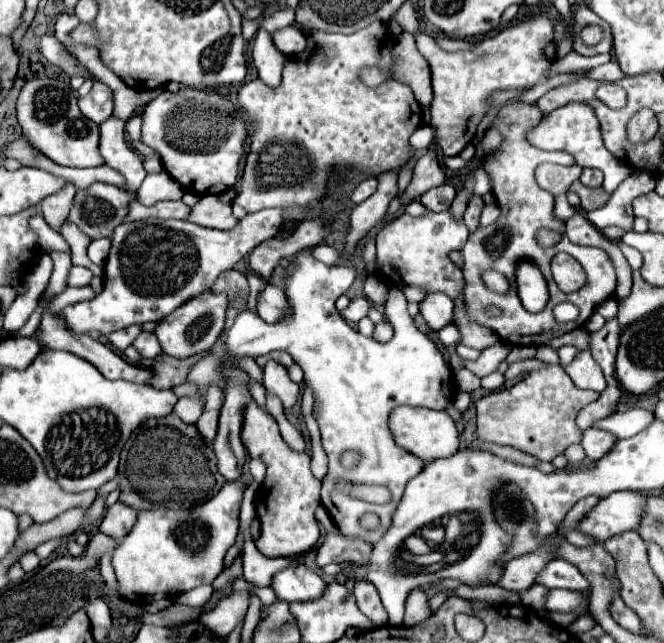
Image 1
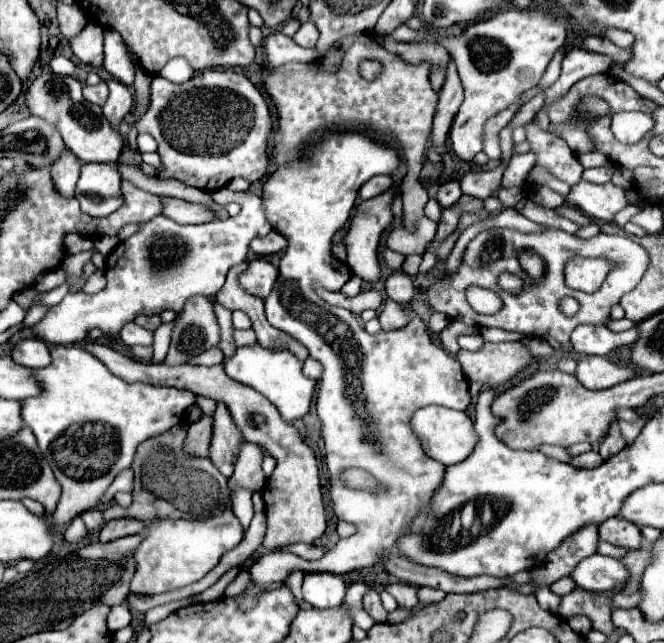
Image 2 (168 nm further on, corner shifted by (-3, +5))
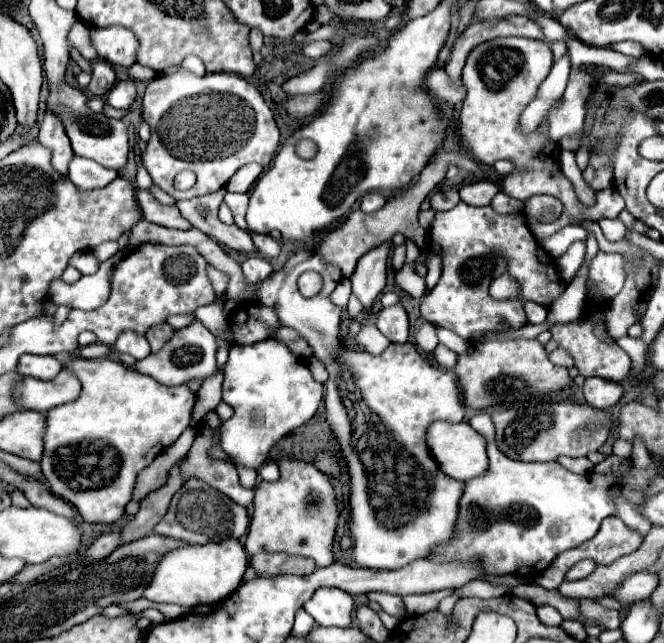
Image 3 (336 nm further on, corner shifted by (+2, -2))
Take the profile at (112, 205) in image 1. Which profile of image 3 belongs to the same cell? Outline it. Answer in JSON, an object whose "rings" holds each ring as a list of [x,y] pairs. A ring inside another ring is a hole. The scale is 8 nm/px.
{"rings":[[[74,156],[72,164],[68,168],[68,178],[78,188],[90,190],[90,188],[104,188],[114,178],[118,178],[118,172],[110,170],[110,168],[104,168],[104,166],[96,164],[94,160],[88,160],[88,158],[82,158],[82,156]]]}

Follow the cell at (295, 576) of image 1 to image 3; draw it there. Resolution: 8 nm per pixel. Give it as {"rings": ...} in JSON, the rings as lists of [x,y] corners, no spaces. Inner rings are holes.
{"rings":[[[320,588],[306,604],[304,610],[316,620],[318,626],[352,626],[354,598],[340,588]]]}

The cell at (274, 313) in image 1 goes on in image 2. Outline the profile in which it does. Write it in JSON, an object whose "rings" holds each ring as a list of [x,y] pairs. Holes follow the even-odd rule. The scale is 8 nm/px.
{"rings":[[[267,259],[251,261],[247,271],[239,275],[241,287],[261,299],[265,299],[271,293],[275,281],[277,281],[277,269]]]}

